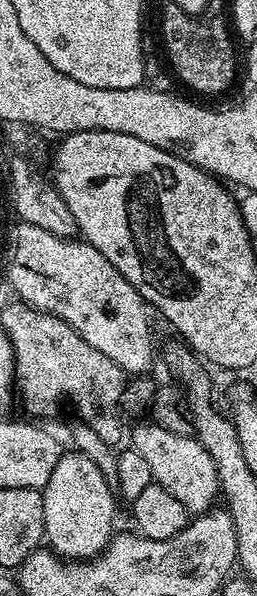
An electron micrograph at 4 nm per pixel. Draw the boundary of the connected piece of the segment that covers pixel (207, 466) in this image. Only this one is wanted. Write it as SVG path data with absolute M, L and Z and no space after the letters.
M154 423L146 424L137 426L132 433L130 430L129 445L137 451L137 455L145 458L152 482L169 491L169 495L173 495L173 499L177 499L177 503L181 503L181 507L185 507L189 515L211 512L216 508L218 501L215 500L220 500L221 490L217 467L209 451L205 451L205 447L201 447L201 443L194 436L165 431L165 427Z

